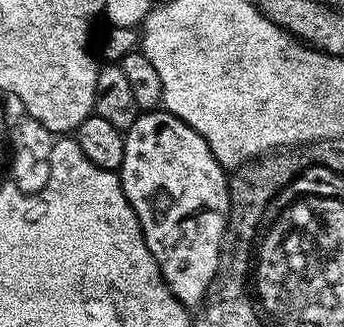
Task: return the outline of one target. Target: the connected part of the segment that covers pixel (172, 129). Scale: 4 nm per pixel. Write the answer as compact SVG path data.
M165 109L141 112L123 136L123 159L116 173L121 188L140 221L145 244L160 265L160 273L172 293L183 307L194 309L198 302L203 302L202 294L211 290L220 271L230 211L227 170L216 161L208 143L191 126Z

